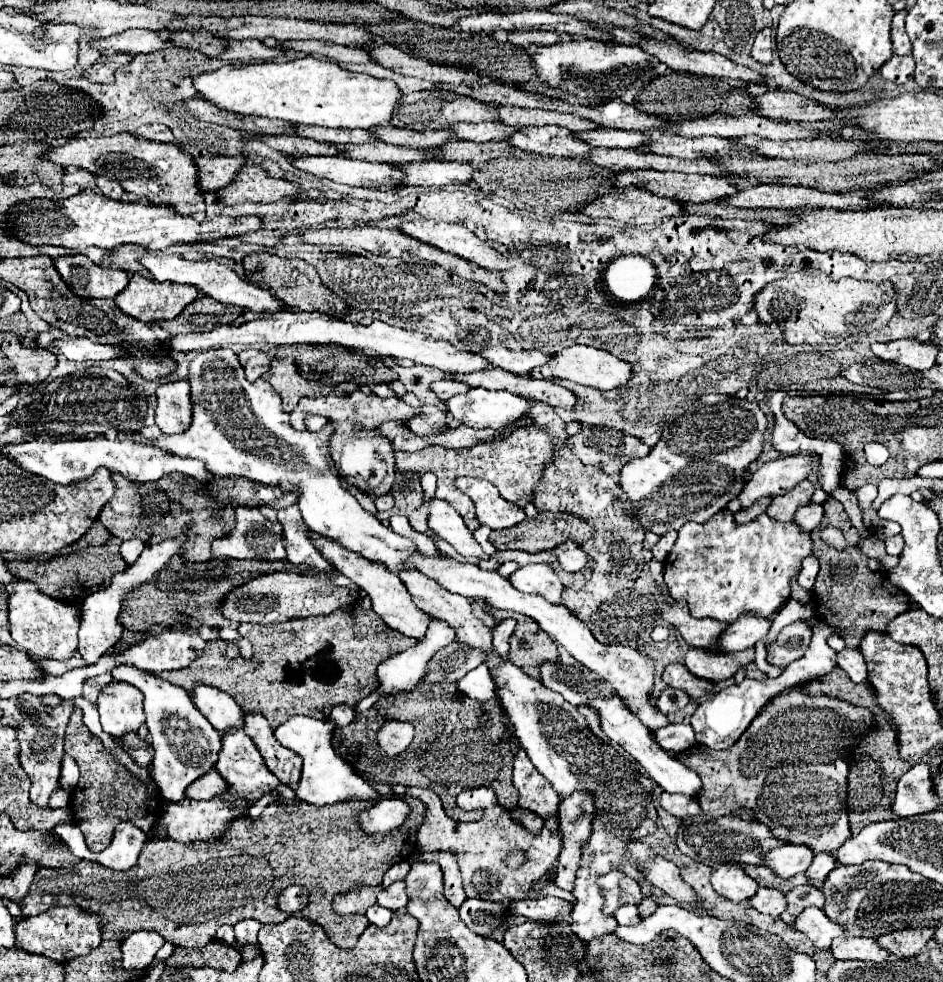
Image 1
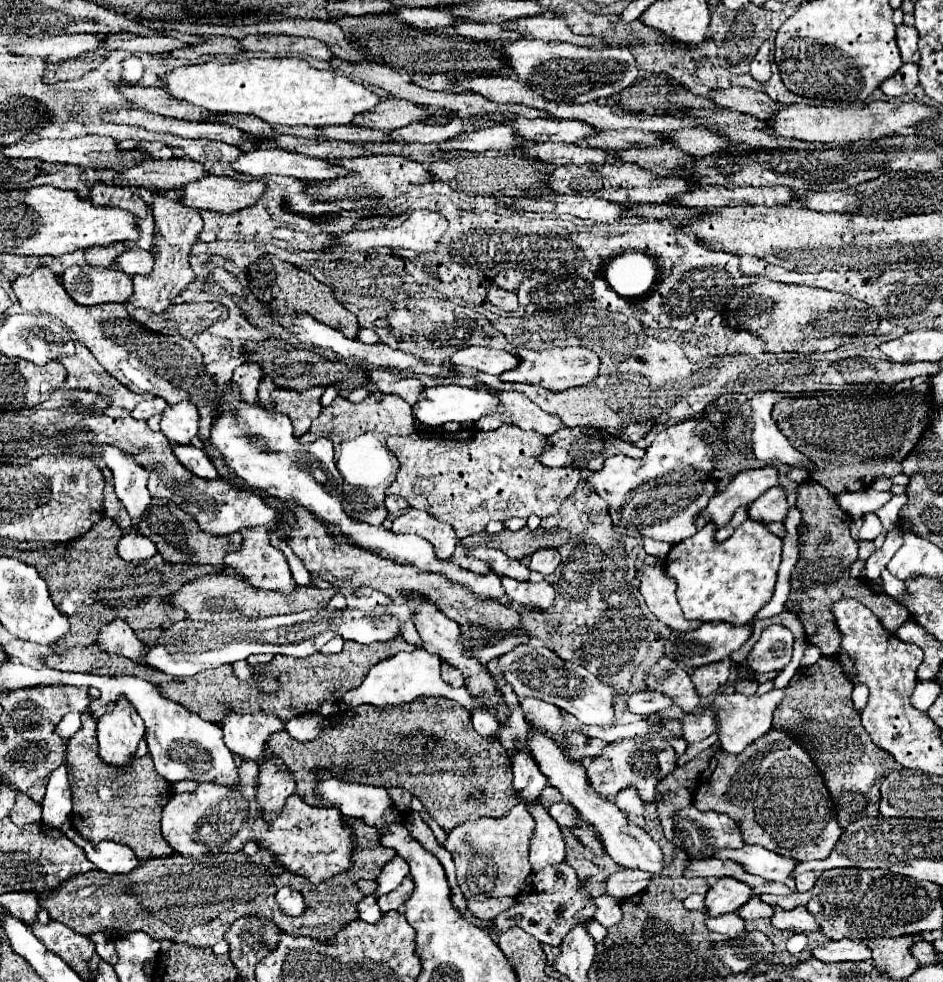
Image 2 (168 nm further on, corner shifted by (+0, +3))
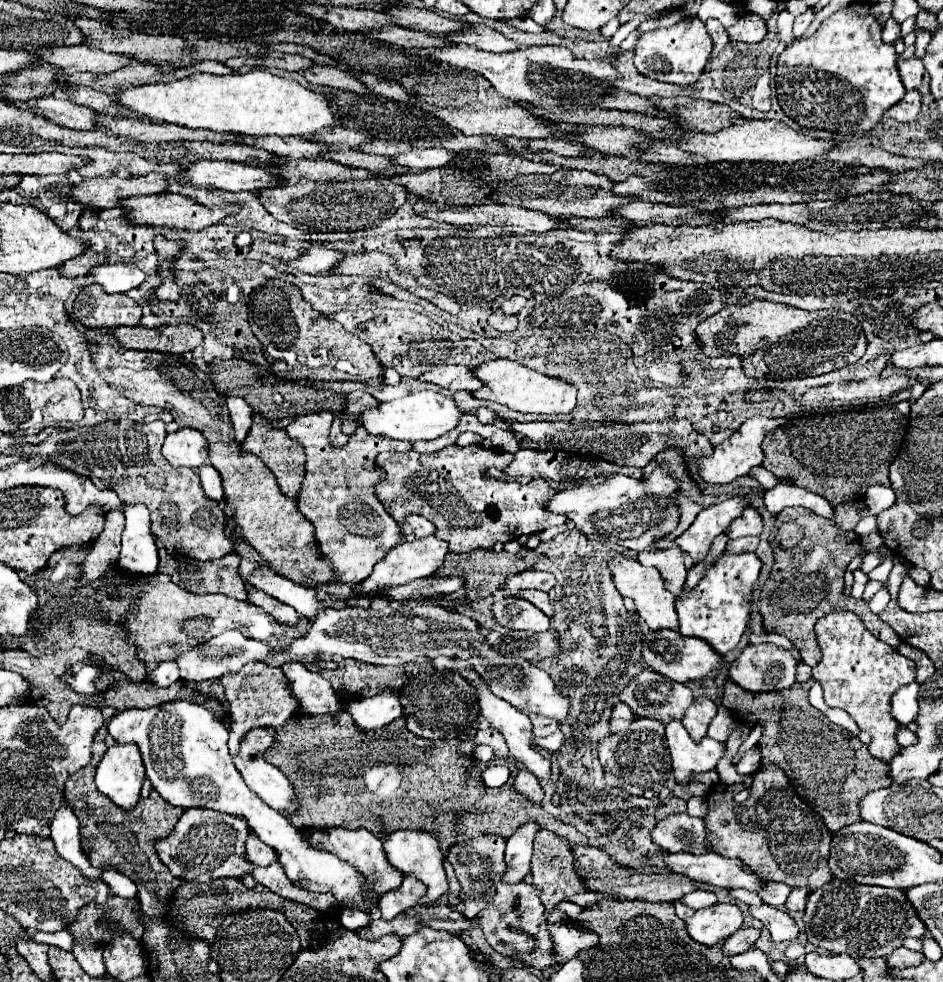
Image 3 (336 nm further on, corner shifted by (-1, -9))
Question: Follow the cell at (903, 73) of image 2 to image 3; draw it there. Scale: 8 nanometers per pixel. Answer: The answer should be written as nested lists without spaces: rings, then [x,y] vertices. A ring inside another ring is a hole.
[[[907,91],[905,97],[895,107],[891,107],[887,111],[887,117],[895,119],[895,121],[901,121],[901,123],[903,121],[909,123],[909,121],[913,121],[917,117],[919,109],[921,109],[921,95],[917,91]]]

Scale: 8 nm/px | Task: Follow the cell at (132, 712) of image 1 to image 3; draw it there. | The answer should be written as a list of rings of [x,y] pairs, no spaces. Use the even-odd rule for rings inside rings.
[[[119,745],[107,749],[97,773],[95,785],[119,807],[135,807],[141,797],[141,787],[145,781],[145,767],[141,763],[141,753],[137,745]]]

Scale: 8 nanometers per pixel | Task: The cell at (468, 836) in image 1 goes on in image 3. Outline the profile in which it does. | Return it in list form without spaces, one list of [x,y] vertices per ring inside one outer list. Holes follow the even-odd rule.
[[[481,835],[477,839],[469,839],[469,841],[463,841],[463,845],[453,845],[449,849],[449,855],[447,855],[447,861],[453,865],[455,869],[455,875],[463,887],[463,903],[465,903],[465,917],[467,919],[473,919],[489,901],[491,897],[495,895],[495,883],[501,881],[503,873],[505,873],[505,841],[503,837],[487,837],[487,835]]]

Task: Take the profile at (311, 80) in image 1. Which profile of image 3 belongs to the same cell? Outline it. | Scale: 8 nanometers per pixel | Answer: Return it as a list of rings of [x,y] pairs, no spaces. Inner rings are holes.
[[[253,69],[249,73],[209,75],[193,73],[185,79],[169,83],[137,85],[117,91],[117,103],[151,121],[175,123],[189,129],[209,129],[217,133],[237,135],[277,135],[277,137],[309,137],[323,127],[339,125],[331,115],[331,107],[321,93],[313,93],[291,79]]]

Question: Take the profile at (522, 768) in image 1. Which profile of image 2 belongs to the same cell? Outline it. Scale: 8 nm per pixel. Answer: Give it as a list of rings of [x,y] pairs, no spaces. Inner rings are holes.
[[[534,799],[528,805],[528,811],[536,819],[536,833],[530,843],[530,865],[532,871],[542,871],[544,867],[564,863],[566,843],[562,843],[562,833],[558,823],[542,807],[540,799]]]

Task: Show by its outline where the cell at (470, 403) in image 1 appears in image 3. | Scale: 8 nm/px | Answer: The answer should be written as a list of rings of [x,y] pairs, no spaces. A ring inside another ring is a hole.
[[[419,391],[391,403],[379,403],[377,407],[371,407],[365,413],[361,413],[357,421],[371,435],[383,435],[383,437],[415,443],[415,441],[431,441],[441,437],[443,433],[451,431],[457,425],[459,417],[461,417],[461,411],[457,409],[453,399],[443,397],[435,391]]]

